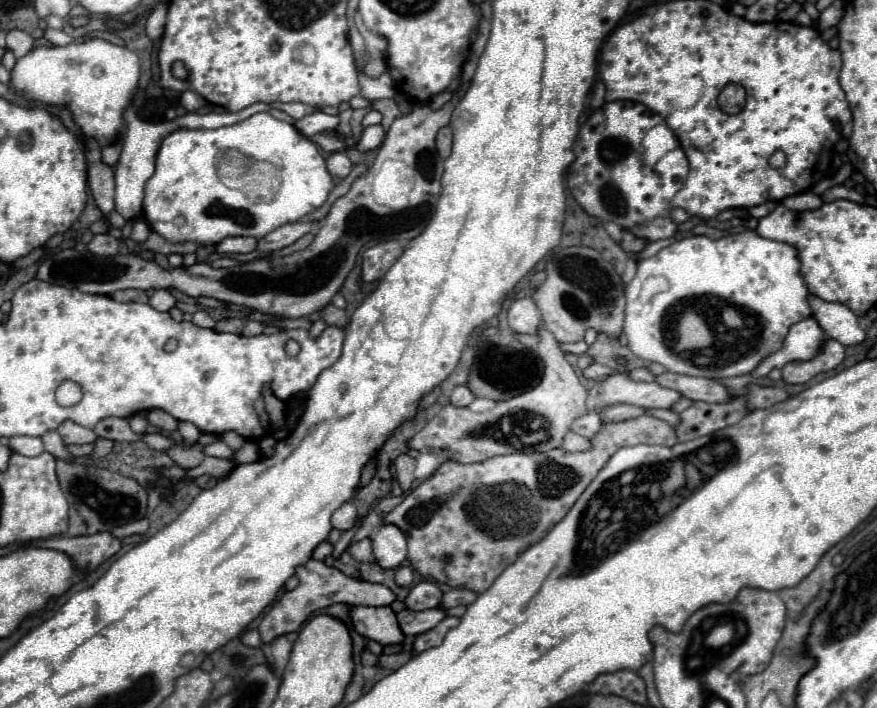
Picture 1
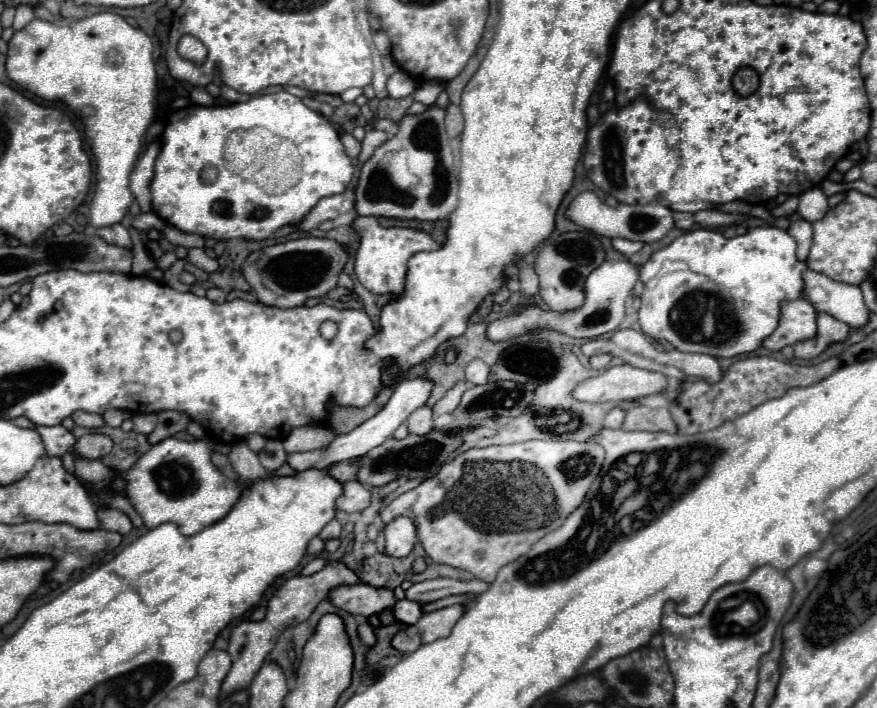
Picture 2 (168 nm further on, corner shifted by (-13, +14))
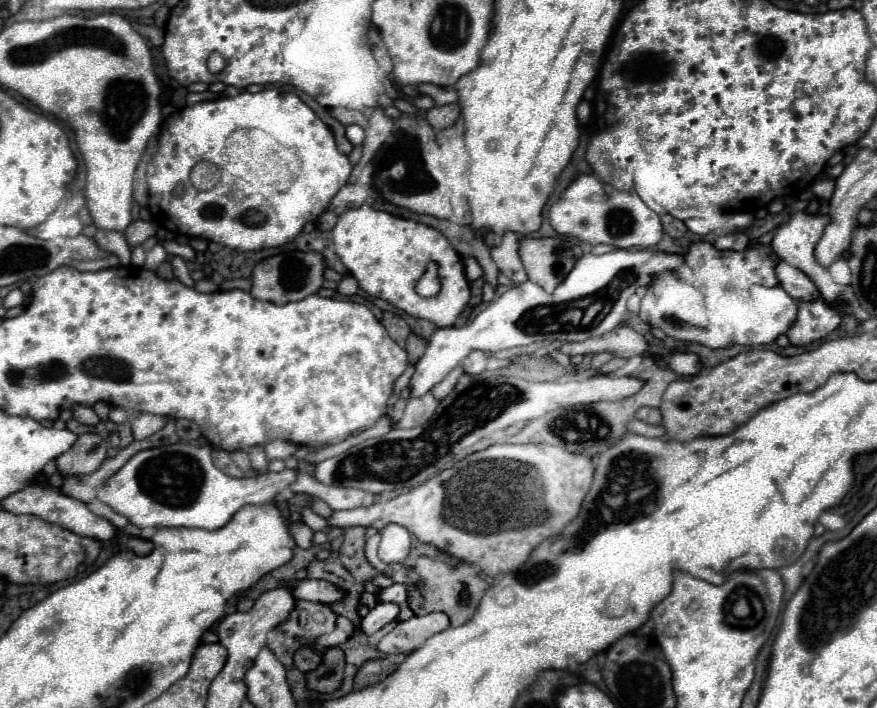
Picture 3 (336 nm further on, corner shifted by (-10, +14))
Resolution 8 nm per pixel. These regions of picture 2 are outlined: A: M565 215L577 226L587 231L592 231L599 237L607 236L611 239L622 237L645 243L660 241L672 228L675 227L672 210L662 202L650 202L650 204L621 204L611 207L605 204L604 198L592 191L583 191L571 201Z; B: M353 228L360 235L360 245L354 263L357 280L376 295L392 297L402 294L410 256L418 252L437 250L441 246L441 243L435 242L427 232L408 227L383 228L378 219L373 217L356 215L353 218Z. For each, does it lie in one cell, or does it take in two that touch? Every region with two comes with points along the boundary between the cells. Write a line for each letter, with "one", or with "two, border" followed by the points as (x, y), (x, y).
A: one
B: one

